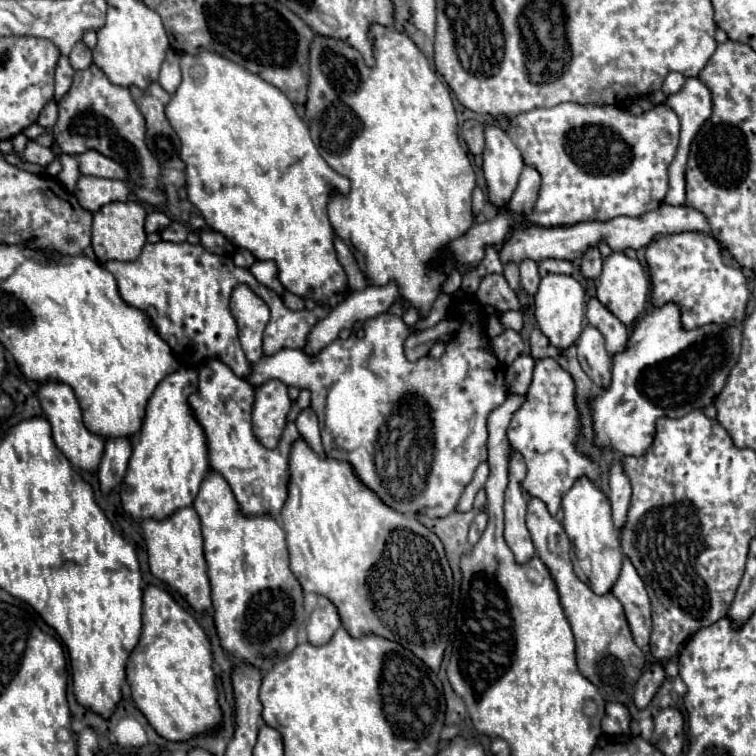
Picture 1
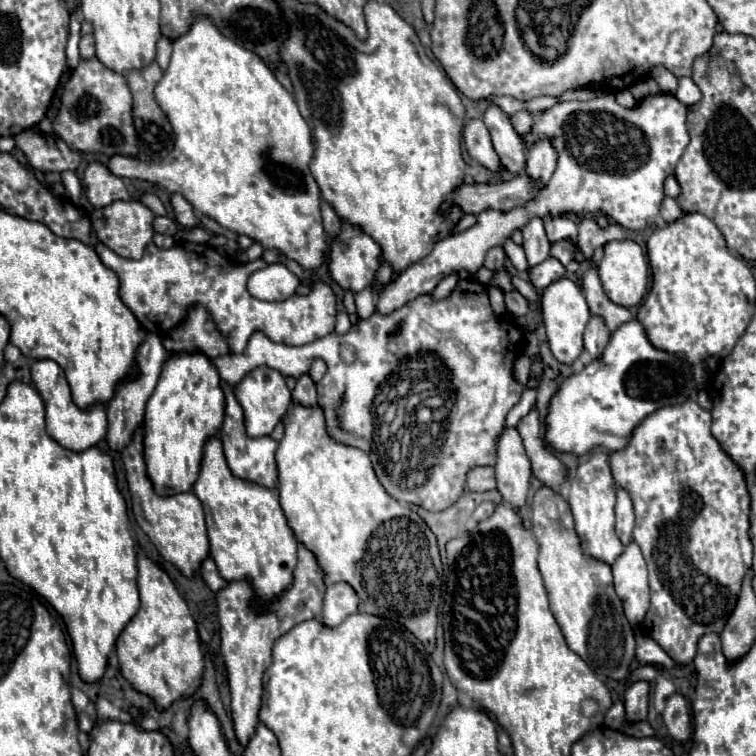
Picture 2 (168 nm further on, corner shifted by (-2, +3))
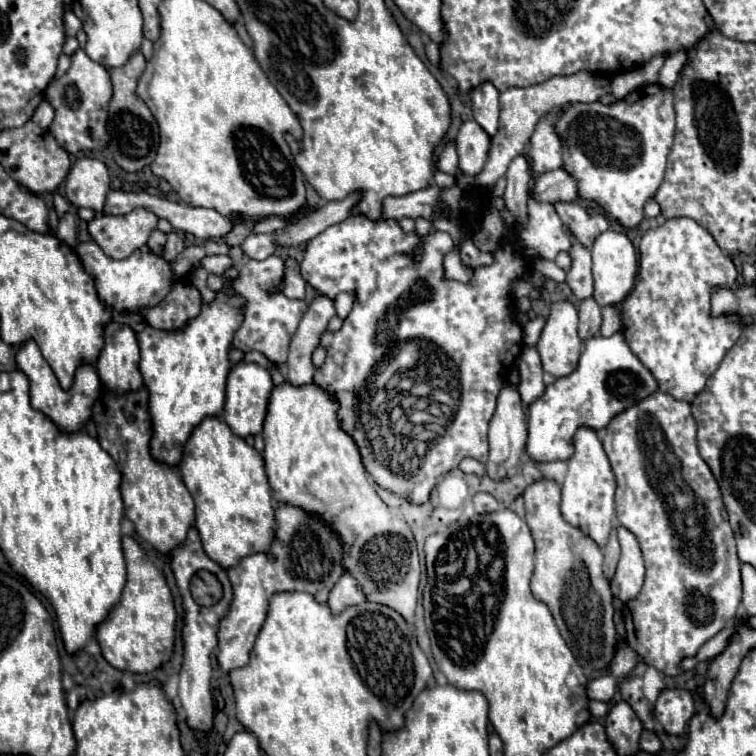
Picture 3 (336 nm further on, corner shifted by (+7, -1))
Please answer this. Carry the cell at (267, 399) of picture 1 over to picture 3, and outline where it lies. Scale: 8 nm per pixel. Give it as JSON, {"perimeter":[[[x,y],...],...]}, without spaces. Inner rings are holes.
{"perimeter":[[[238,363],[230,369],[228,381],[226,381],[224,421],[228,423],[228,427],[232,429],[234,435],[248,437],[248,435],[262,433],[272,389],[274,389],[274,383],[272,383],[270,373],[264,367],[256,365],[256,363]]]}

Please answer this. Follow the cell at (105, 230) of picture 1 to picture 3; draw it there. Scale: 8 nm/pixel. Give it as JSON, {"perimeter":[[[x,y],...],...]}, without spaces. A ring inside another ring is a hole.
{"perimeter":[[[134,209],[128,215],[102,215],[88,221],[88,231],[100,249],[112,259],[126,259],[136,249],[144,247],[158,217],[146,209]]]}

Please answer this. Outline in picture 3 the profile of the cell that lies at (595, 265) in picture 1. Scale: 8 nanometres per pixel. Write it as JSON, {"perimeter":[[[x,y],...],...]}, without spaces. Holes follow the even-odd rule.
{"perimeter":[[[556,203],[556,213],[562,219],[564,225],[568,225],[574,241],[578,241],[580,245],[586,245],[588,249],[592,247],[594,239],[608,231],[608,219],[604,215],[588,215],[584,207],[576,205],[576,203]]]}

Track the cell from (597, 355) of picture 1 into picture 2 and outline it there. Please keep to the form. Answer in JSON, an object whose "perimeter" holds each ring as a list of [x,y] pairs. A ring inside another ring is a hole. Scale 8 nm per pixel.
{"perimeter":[[[593,315],[587,323],[587,329],[585,329],[585,351],[593,359],[597,359],[599,353],[605,349],[607,341],[609,341],[609,335],[611,335],[611,331],[605,327],[603,317]]]}

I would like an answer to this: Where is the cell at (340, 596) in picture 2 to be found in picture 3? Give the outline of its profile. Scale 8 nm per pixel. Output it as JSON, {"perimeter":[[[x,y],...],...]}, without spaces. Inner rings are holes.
{"perimeter":[[[344,573],[330,591],[326,605],[330,607],[332,613],[342,613],[346,607],[358,605],[362,601],[364,601],[364,593],[360,591],[358,583],[350,577],[350,573]]]}

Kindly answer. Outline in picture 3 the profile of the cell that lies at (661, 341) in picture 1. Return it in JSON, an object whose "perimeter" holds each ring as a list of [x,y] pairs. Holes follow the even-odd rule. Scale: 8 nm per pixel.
{"perimeter":[[[620,331],[610,337],[590,337],[586,341],[584,353],[580,355],[576,371],[556,379],[556,383],[548,385],[544,395],[530,405],[526,451],[538,463],[568,461],[574,453],[572,437],[580,427],[600,431],[610,423],[610,417],[616,417],[622,413],[622,409],[636,405],[656,391],[658,381],[650,369],[646,369],[646,365],[630,351]]]}

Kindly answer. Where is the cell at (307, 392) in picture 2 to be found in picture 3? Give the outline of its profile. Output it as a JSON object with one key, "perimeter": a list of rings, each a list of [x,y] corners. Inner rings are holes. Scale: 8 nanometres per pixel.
{"perimeter":[[[324,295],[314,299],[312,305],[308,307],[308,311],[302,317],[298,331],[290,343],[290,355],[286,361],[286,367],[288,367],[286,381],[290,385],[302,387],[302,385],[312,383],[312,375],[316,369],[314,369],[310,357],[312,357],[312,351],[318,347],[318,337],[326,331],[326,325],[332,315],[336,315],[334,303],[332,303],[332,299],[328,299]]]}

